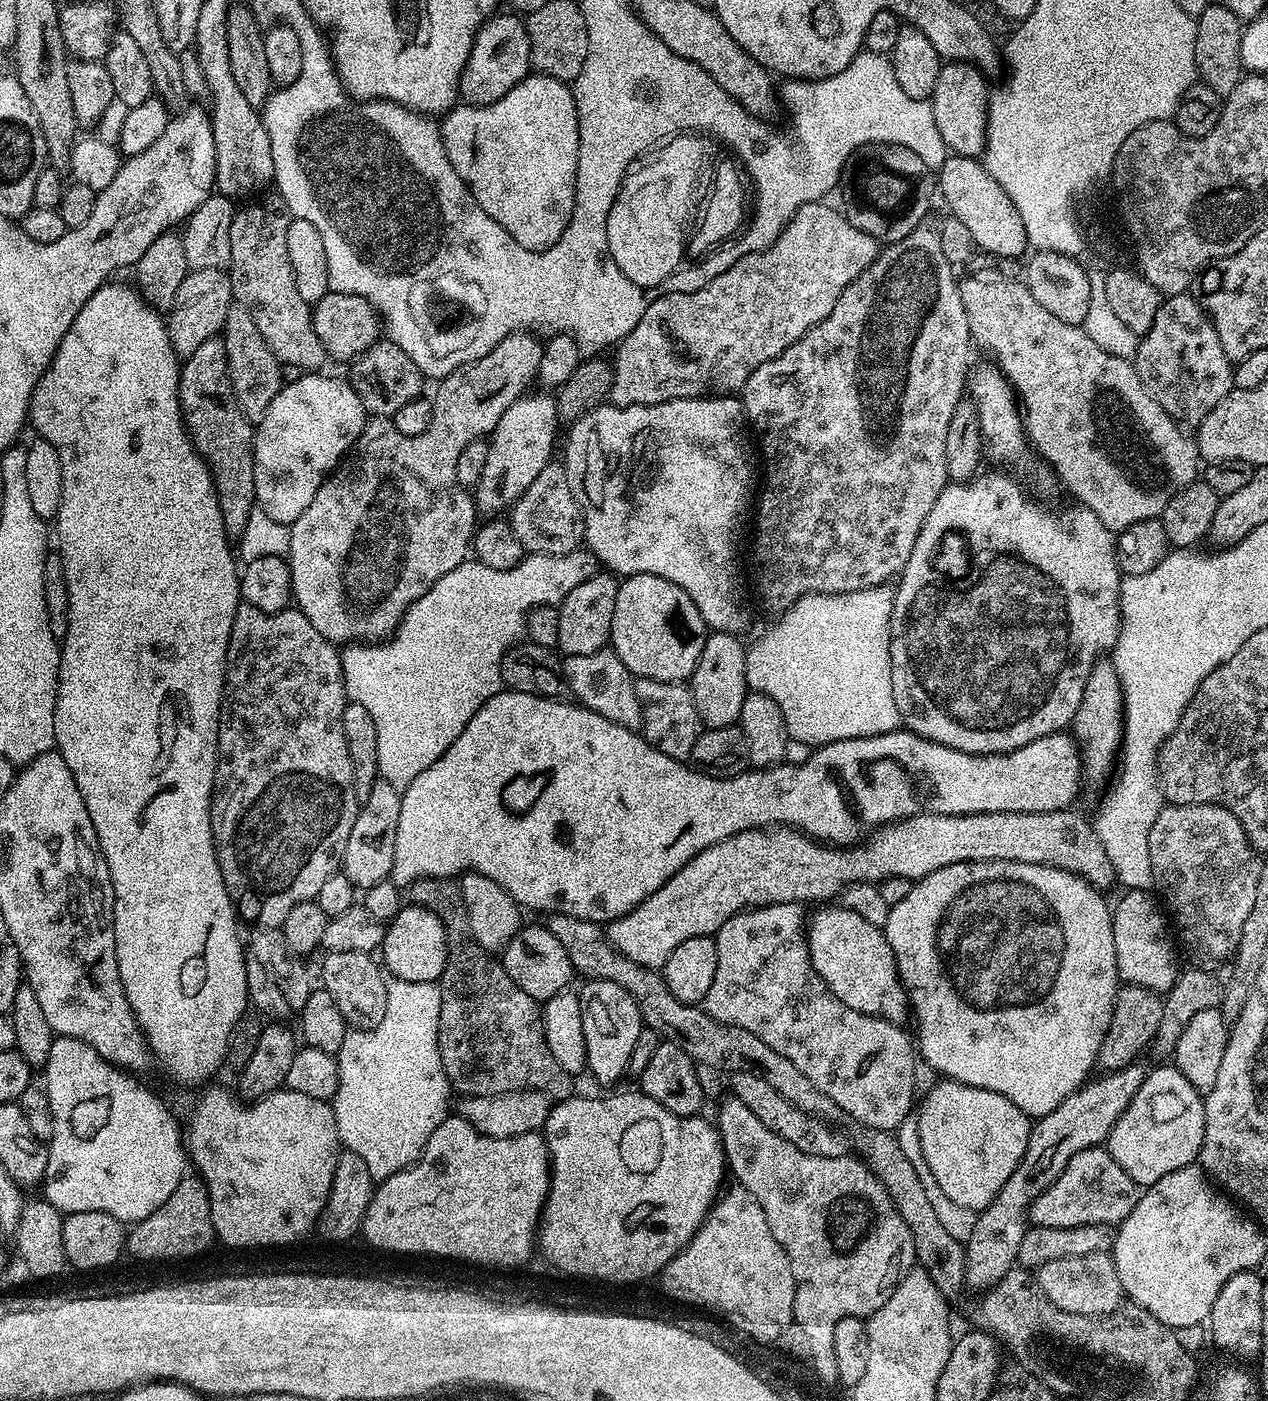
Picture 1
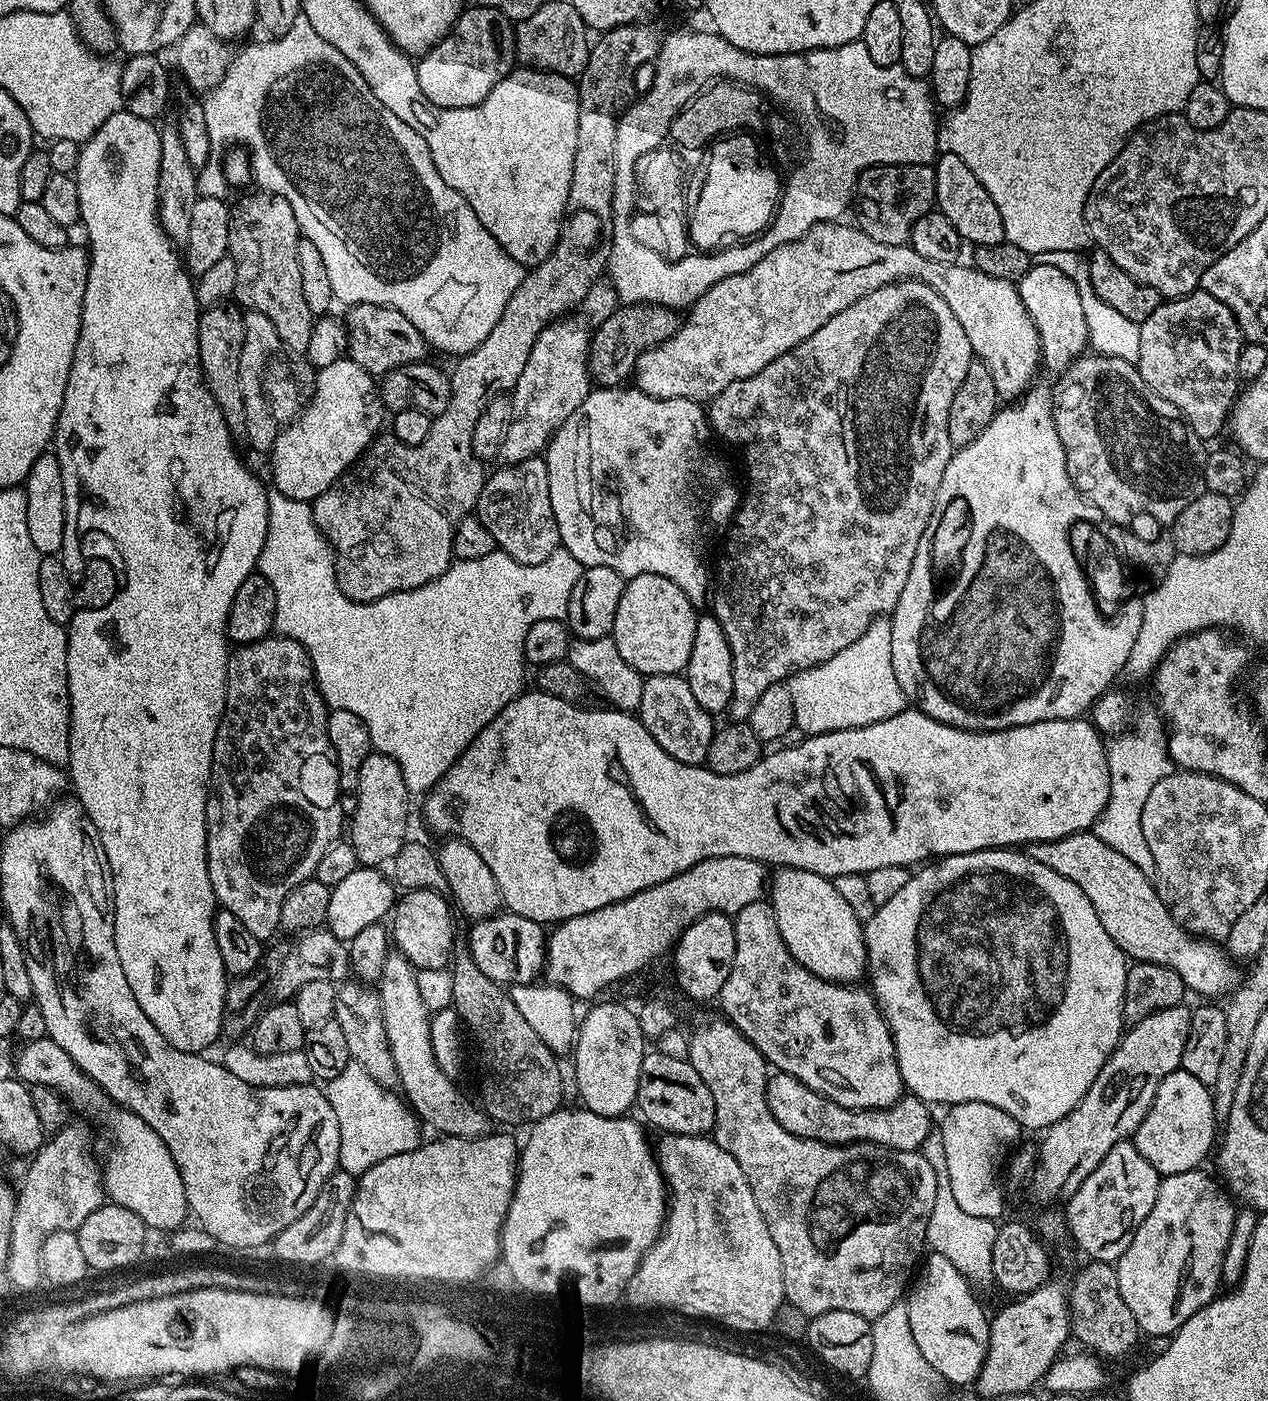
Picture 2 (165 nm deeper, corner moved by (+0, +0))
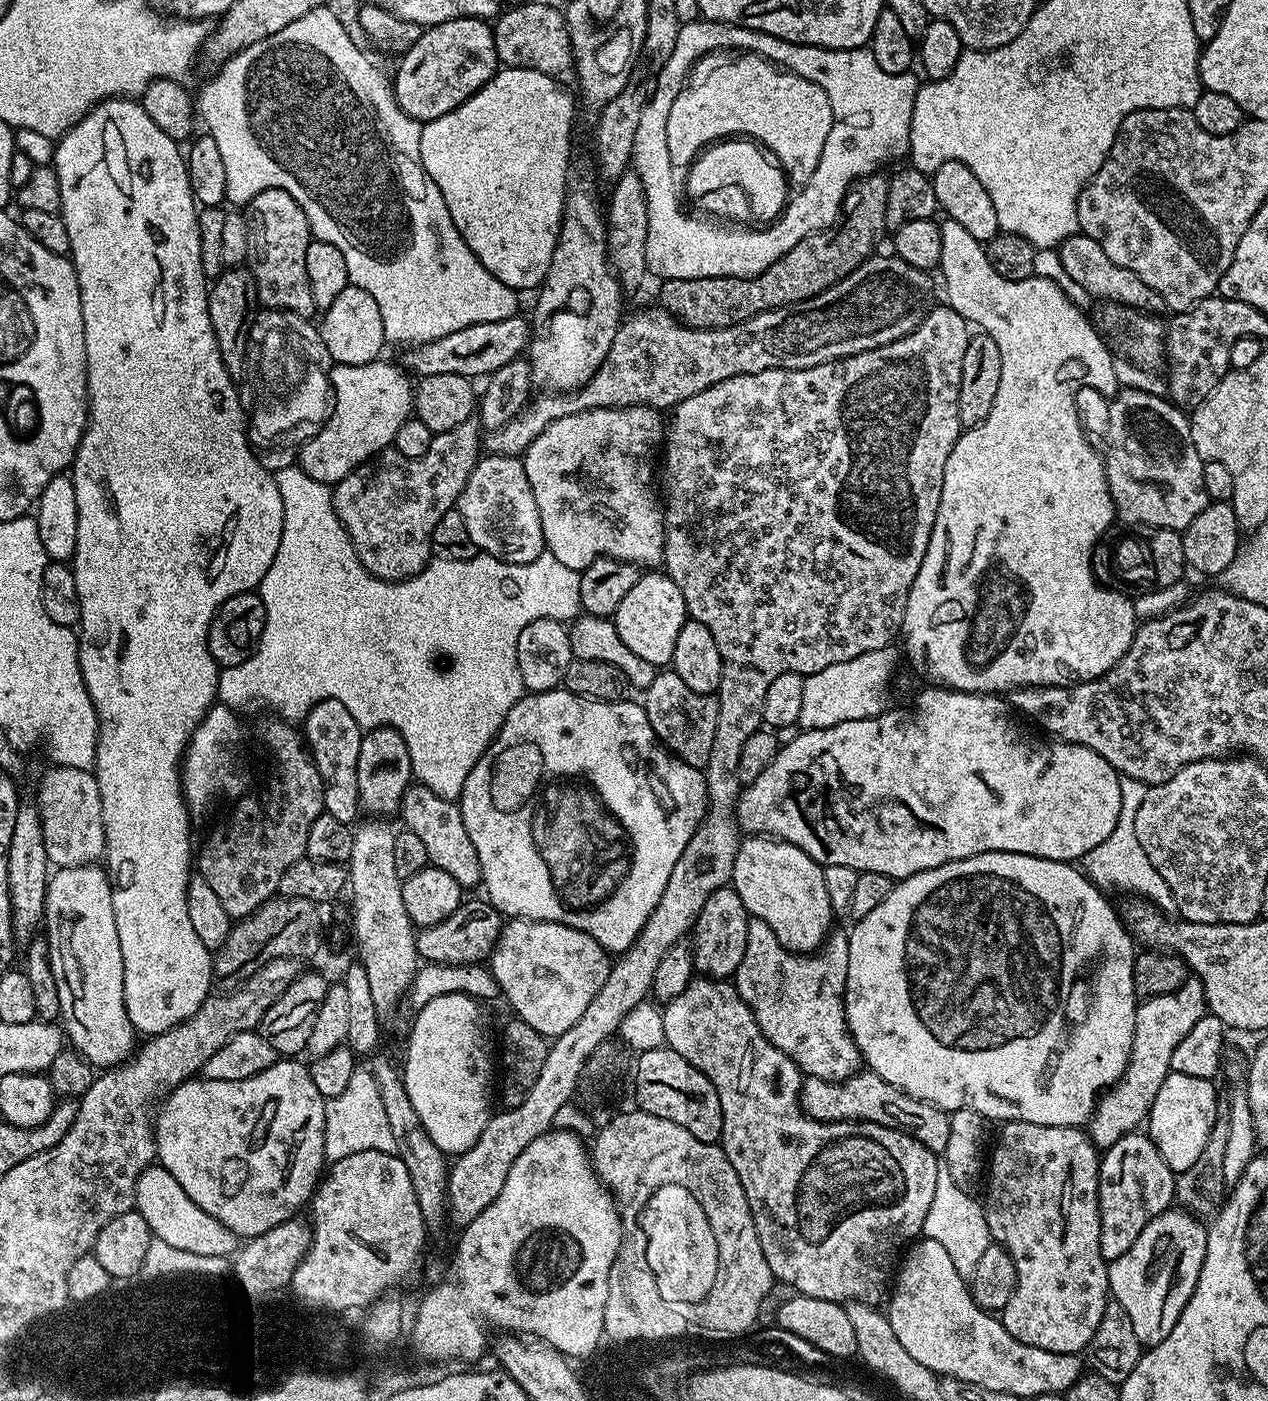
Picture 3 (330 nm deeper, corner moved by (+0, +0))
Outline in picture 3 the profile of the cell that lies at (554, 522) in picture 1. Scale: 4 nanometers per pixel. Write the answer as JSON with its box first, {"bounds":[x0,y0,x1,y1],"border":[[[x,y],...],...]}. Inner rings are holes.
{"bounds":[458,455,546,564],"border":[[[481,455],[462,490],[458,510],[462,514],[462,522],[466,522],[470,542],[474,542],[474,546],[485,556],[493,556],[507,564],[525,564],[534,562],[534,558],[546,550],[538,502],[534,502],[534,492],[530,490],[530,482],[526,478],[524,462],[520,456]]]}

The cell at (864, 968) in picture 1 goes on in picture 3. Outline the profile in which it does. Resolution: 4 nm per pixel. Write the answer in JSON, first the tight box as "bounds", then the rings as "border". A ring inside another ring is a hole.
{"bounds":[730,834,834,954],"border":[[[763,834],[741,839],[730,887],[742,898],[749,917],[766,922],[788,951],[811,954],[828,939],[834,913],[830,894],[826,894],[824,870],[798,846]]]}

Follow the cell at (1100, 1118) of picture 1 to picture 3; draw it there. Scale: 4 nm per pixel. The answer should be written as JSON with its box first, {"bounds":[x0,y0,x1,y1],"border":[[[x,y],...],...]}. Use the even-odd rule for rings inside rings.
{"bounds":[1086,978,1208,1150],"border":[[[1189,978],[1178,986],[1178,990],[1170,990],[1170,994],[1158,994],[1149,996],[1139,1001],[1134,1018],[1134,1046],[1130,1050],[1130,1062],[1119,1080],[1101,1095],[1092,1111],[1092,1119],[1086,1125],[1086,1131],[1097,1149],[1107,1150],[1116,1145],[1123,1136],[1137,1131],[1147,1121],[1148,1112],[1152,1109],[1154,1098],[1158,1098],[1158,1090],[1162,1090],[1162,1082],[1166,1082],[1168,1073],[1172,1071],[1170,1058],[1174,1058],[1174,1049],[1196,1023],[1208,1012],[1206,994],[1202,990],[1202,982],[1195,978]]]}

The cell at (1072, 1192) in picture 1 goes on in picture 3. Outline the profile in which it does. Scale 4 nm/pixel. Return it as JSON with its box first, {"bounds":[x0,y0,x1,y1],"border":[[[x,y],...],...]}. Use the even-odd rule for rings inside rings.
{"bounds":[1098,1131,1176,1262],"border":[[[1134,1131],[1107,1149],[1100,1157],[1098,1186],[1102,1258],[1109,1262],[1122,1258],[1146,1225],[1158,1214],[1169,1211],[1175,1194],[1176,1176],[1148,1135]]]}

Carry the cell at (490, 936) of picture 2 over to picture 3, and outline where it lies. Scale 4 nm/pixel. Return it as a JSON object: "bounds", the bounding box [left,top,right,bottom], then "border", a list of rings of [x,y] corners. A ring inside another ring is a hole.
{"bounds":[415,899,501,964],"border":[[[465,899],[450,918],[415,933],[417,957],[430,964],[479,964],[491,957],[501,927],[501,914],[491,902]]]}

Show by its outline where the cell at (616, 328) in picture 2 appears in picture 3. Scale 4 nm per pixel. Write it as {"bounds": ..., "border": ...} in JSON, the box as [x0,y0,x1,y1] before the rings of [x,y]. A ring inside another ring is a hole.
{"bounds":[659,174,890,328],"border":[[[873,174],[861,176],[860,179],[852,183],[848,193],[844,196],[844,207],[838,223],[822,232],[812,232],[794,250],[790,250],[778,262],[774,262],[762,274],[751,276],[750,278],[682,278],[681,280],[665,280],[659,286],[660,300],[659,307],[665,308],[670,315],[676,317],[681,324],[687,324],[690,328],[725,328],[746,322],[766,310],[775,308],[785,308],[788,304],[797,304],[803,300],[809,300],[812,296],[817,296],[826,291],[830,286],[834,286],[846,274],[850,274],[862,262],[866,262],[869,256],[877,251],[888,223],[886,222],[886,202],[890,194],[888,185],[889,177],[884,174]]]}

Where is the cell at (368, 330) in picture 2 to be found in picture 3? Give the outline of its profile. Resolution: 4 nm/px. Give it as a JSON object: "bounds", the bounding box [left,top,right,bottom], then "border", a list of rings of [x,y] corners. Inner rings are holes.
{"bounds":[400,314,531,380],"border":[[[517,314],[497,322],[475,323],[474,326],[435,339],[434,342],[409,349],[400,358],[401,365],[420,378],[433,377],[434,374],[458,374],[472,380],[476,376],[482,378],[491,375],[494,370],[525,353],[531,340],[531,323],[522,316]]]}

